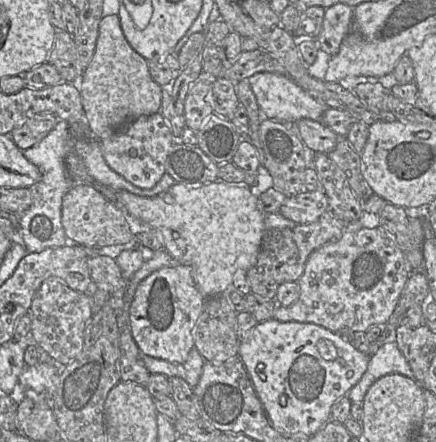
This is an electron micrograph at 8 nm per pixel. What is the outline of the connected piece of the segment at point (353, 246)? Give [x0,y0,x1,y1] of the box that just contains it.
[273,219,412,333]

